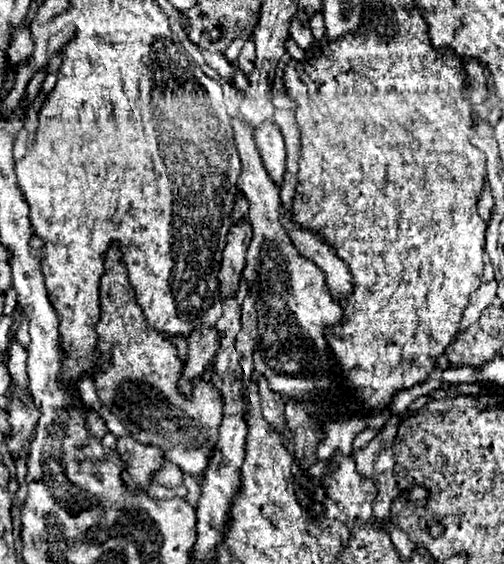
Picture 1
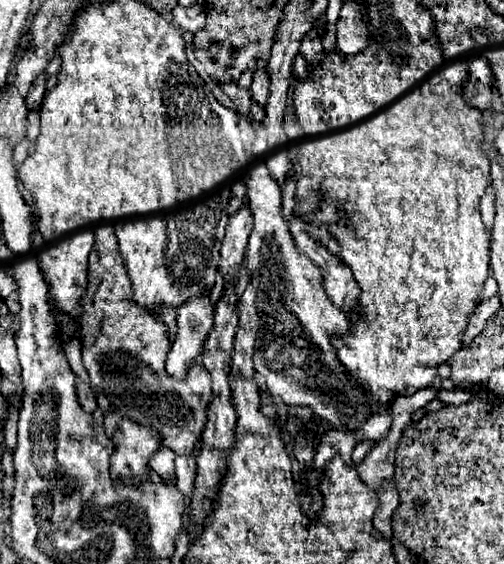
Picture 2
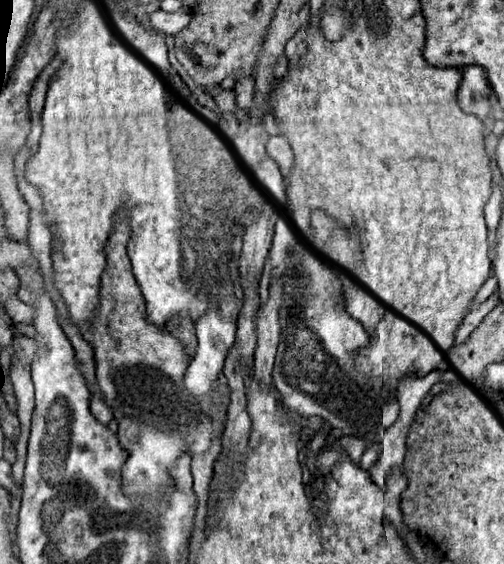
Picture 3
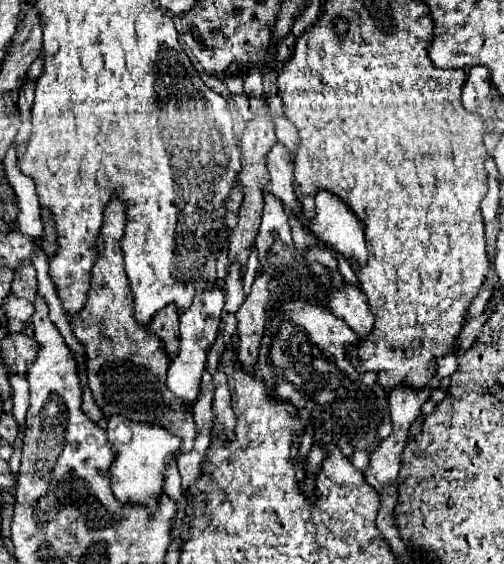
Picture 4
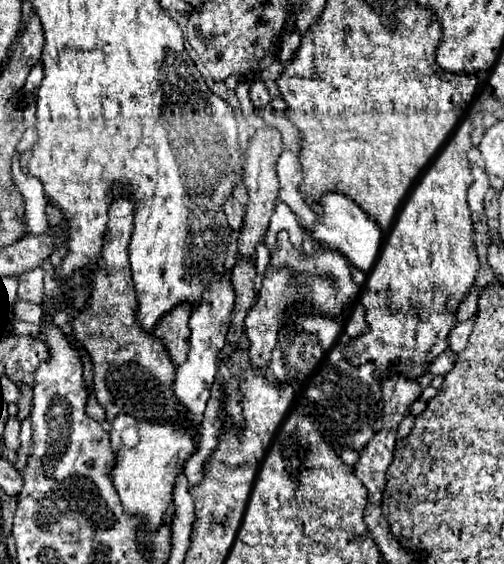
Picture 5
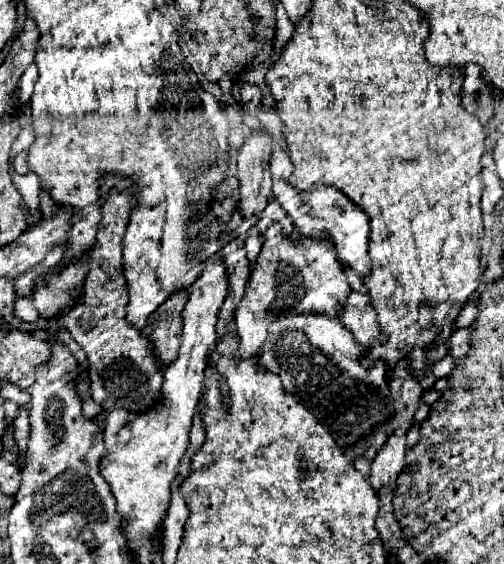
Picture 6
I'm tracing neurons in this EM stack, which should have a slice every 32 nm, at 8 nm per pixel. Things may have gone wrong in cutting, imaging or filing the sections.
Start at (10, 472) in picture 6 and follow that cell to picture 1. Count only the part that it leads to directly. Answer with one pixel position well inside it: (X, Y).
(1, 475)

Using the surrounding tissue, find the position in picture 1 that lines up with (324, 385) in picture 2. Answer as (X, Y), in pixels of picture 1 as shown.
(322, 379)

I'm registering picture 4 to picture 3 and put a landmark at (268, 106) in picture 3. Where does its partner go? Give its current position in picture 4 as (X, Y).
(277, 89)

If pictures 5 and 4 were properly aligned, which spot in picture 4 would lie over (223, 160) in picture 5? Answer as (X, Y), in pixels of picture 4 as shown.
(217, 157)

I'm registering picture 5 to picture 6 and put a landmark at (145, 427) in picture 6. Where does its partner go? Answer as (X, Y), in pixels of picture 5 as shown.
(152, 431)

